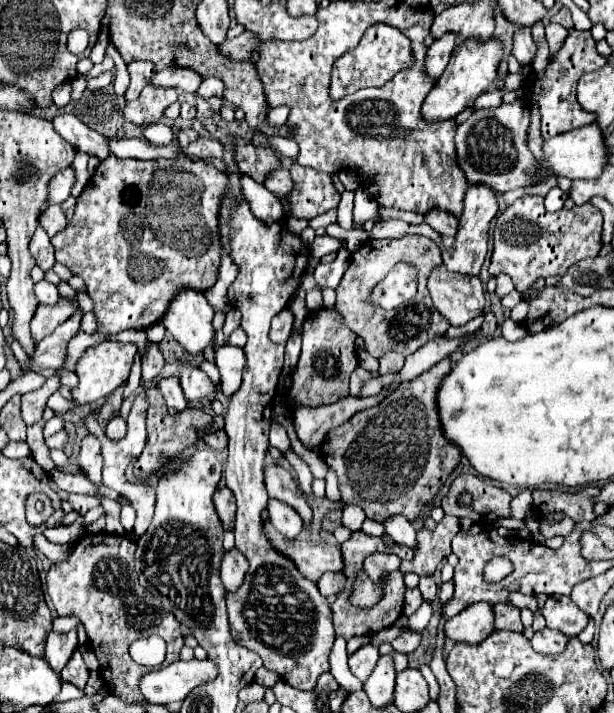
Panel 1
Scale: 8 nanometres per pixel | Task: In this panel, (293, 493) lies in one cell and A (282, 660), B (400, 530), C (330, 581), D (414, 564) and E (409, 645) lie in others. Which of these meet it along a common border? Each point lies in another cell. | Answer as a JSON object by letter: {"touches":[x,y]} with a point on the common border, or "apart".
{"A":{"touches":[264,482]},"B":"apart","C":"apart","D":"apart","E":"apart"}

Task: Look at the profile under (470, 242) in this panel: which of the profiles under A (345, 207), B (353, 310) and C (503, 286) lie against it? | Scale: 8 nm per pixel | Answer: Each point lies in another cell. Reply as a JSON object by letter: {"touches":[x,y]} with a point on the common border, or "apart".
{"A":"apart","B":{"touches":[441,254]},"C":"apart"}

